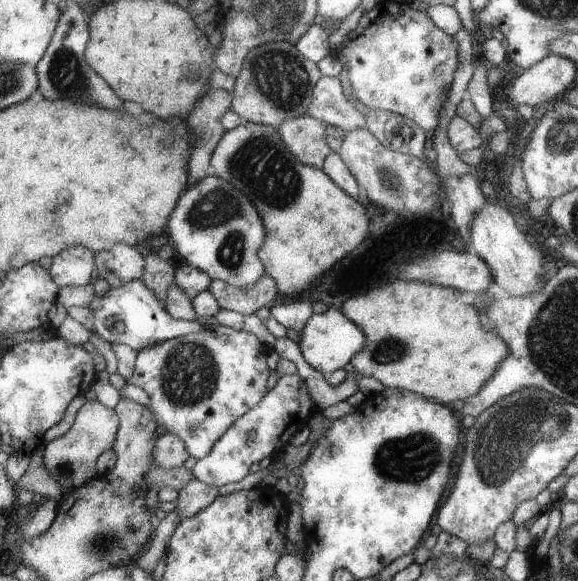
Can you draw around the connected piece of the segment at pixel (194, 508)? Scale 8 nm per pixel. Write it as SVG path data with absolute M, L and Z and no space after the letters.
M193 479L184 488L178 491L175 501L175 510L178 511L176 525L184 519L197 515L202 509L209 507L219 495L218 488L201 480Z

